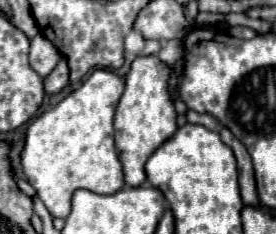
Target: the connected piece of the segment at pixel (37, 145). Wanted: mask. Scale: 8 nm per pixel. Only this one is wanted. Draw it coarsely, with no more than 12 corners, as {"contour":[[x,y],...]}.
{"contour":[[95,70],[29,124],[23,172],[53,218],[125,186],[123,77]]}

